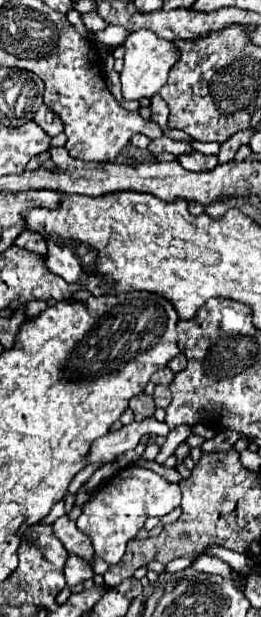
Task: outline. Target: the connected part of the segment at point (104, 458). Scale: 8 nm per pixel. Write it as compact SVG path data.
M154 417L140 423L134 421L130 425L124 425L120 431L110 431L108 435L100 437L88 453L88 463L112 463L118 455L134 449L142 435L168 435L168 431L168 425L156 421Z

